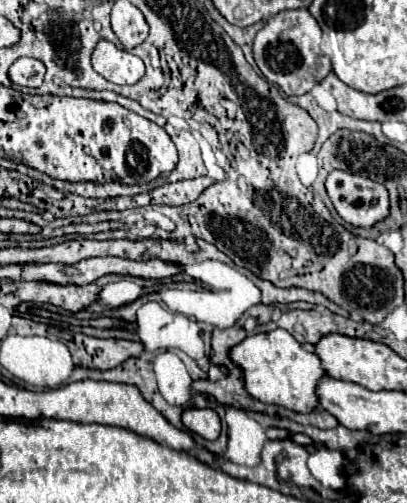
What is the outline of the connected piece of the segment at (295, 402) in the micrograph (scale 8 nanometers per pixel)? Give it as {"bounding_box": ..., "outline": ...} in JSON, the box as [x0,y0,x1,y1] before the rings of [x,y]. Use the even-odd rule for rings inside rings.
{"bounding_box":[229,328,325,412],"outline":[[[275,328],[271,332],[253,334],[247,336],[243,342],[235,344],[229,350],[229,358],[237,368],[243,370],[245,390],[265,402],[265,404],[277,404],[293,412],[311,412],[319,406],[315,396],[315,386],[321,376],[325,376],[325,370],[321,368],[321,360],[315,352],[305,350],[287,330]]]}

